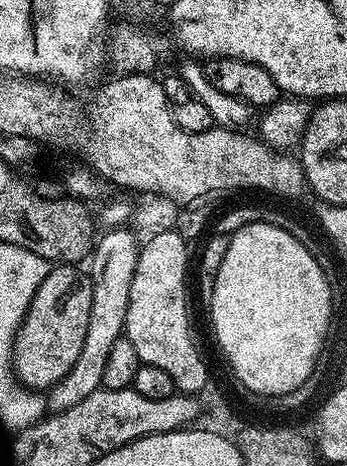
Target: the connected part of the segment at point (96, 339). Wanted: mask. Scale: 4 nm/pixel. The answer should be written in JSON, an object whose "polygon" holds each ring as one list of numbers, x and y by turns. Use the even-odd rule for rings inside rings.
{"polygon":[[121,225,105,230,104,236,97,238,94,250,90,255,90,278,92,281,92,300,90,301,90,325,86,325,86,341,82,341,82,353,78,353,78,361,70,365,70,373,62,377,47,392,48,411,55,413,70,409,70,405,78,405,90,393,102,388,102,372,106,369,106,357,114,341,125,334,124,322,126,309,130,305,130,285,134,281,134,269,138,269,141,240,131,231,131,226]]}

